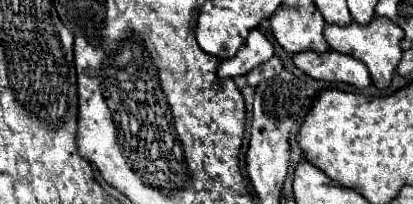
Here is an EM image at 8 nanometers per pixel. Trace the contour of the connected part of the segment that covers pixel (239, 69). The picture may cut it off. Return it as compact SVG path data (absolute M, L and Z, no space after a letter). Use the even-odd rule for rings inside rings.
M253 29L245 41L245 45L237 51L235 57L221 61L219 65L219 77L237 77L247 75L251 69L259 67L261 63L269 61L275 55L273 43L259 31Z

